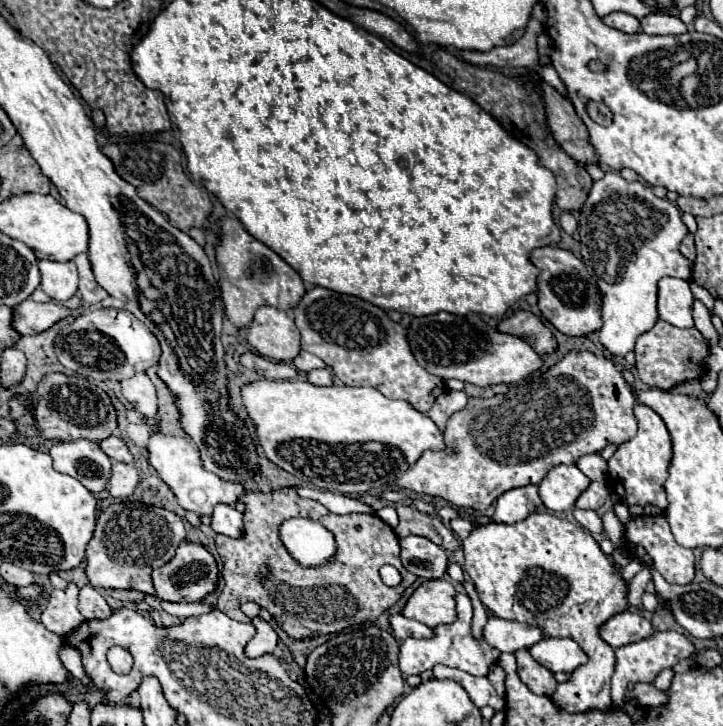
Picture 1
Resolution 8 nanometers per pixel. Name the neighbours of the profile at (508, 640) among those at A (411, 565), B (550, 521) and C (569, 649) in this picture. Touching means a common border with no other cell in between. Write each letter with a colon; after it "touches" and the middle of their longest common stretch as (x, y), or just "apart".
A: apart
B: touches (518, 622)
C: touches (536, 642)

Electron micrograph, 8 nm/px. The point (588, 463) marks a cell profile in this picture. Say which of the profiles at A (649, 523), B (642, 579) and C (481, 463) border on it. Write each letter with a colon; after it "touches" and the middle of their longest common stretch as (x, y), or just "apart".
A: apart
B: apart
C: touches (586, 454)

